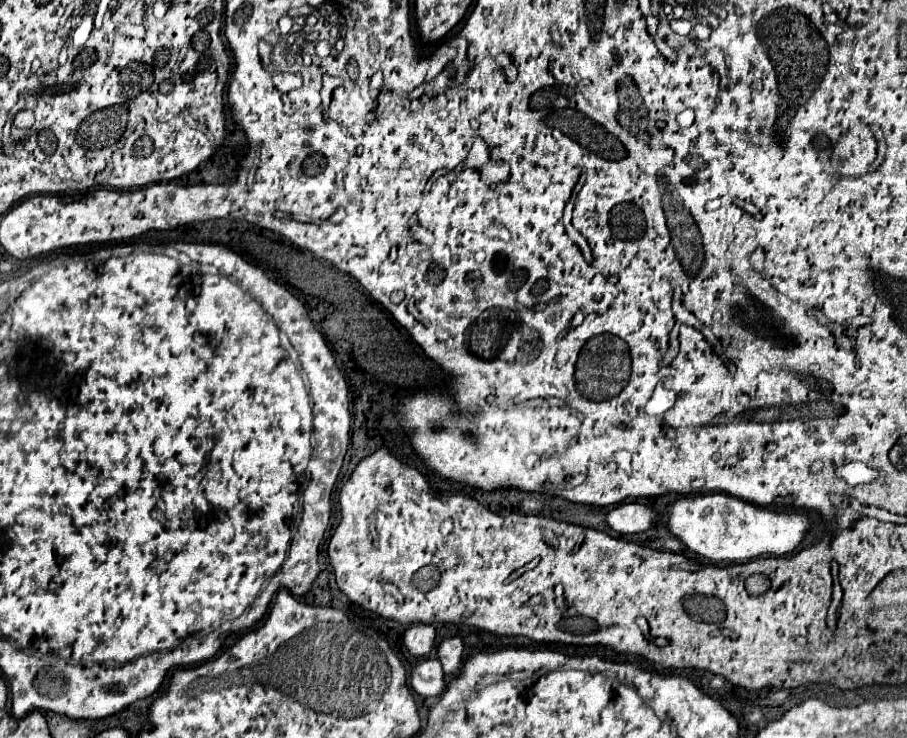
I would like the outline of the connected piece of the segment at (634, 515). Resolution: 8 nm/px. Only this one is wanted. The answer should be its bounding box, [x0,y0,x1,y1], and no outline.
[605,502,655,534]

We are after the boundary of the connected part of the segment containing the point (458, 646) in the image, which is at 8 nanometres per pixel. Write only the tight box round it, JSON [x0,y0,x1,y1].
[437,638,463,676]

